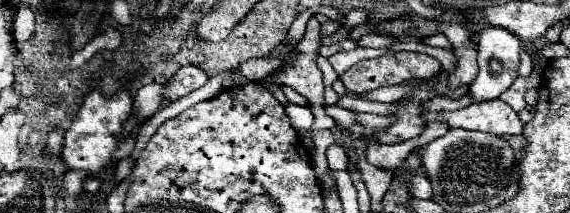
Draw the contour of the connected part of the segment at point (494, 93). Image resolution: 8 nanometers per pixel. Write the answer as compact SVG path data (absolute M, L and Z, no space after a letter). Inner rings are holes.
M485 28L479 34L481 34L479 44L477 44L479 46L479 56L477 56L479 72L477 72L477 78L469 86L469 96L473 98L475 104L499 98L515 82L517 68L519 68L519 46L521 46L517 36L505 28Z

